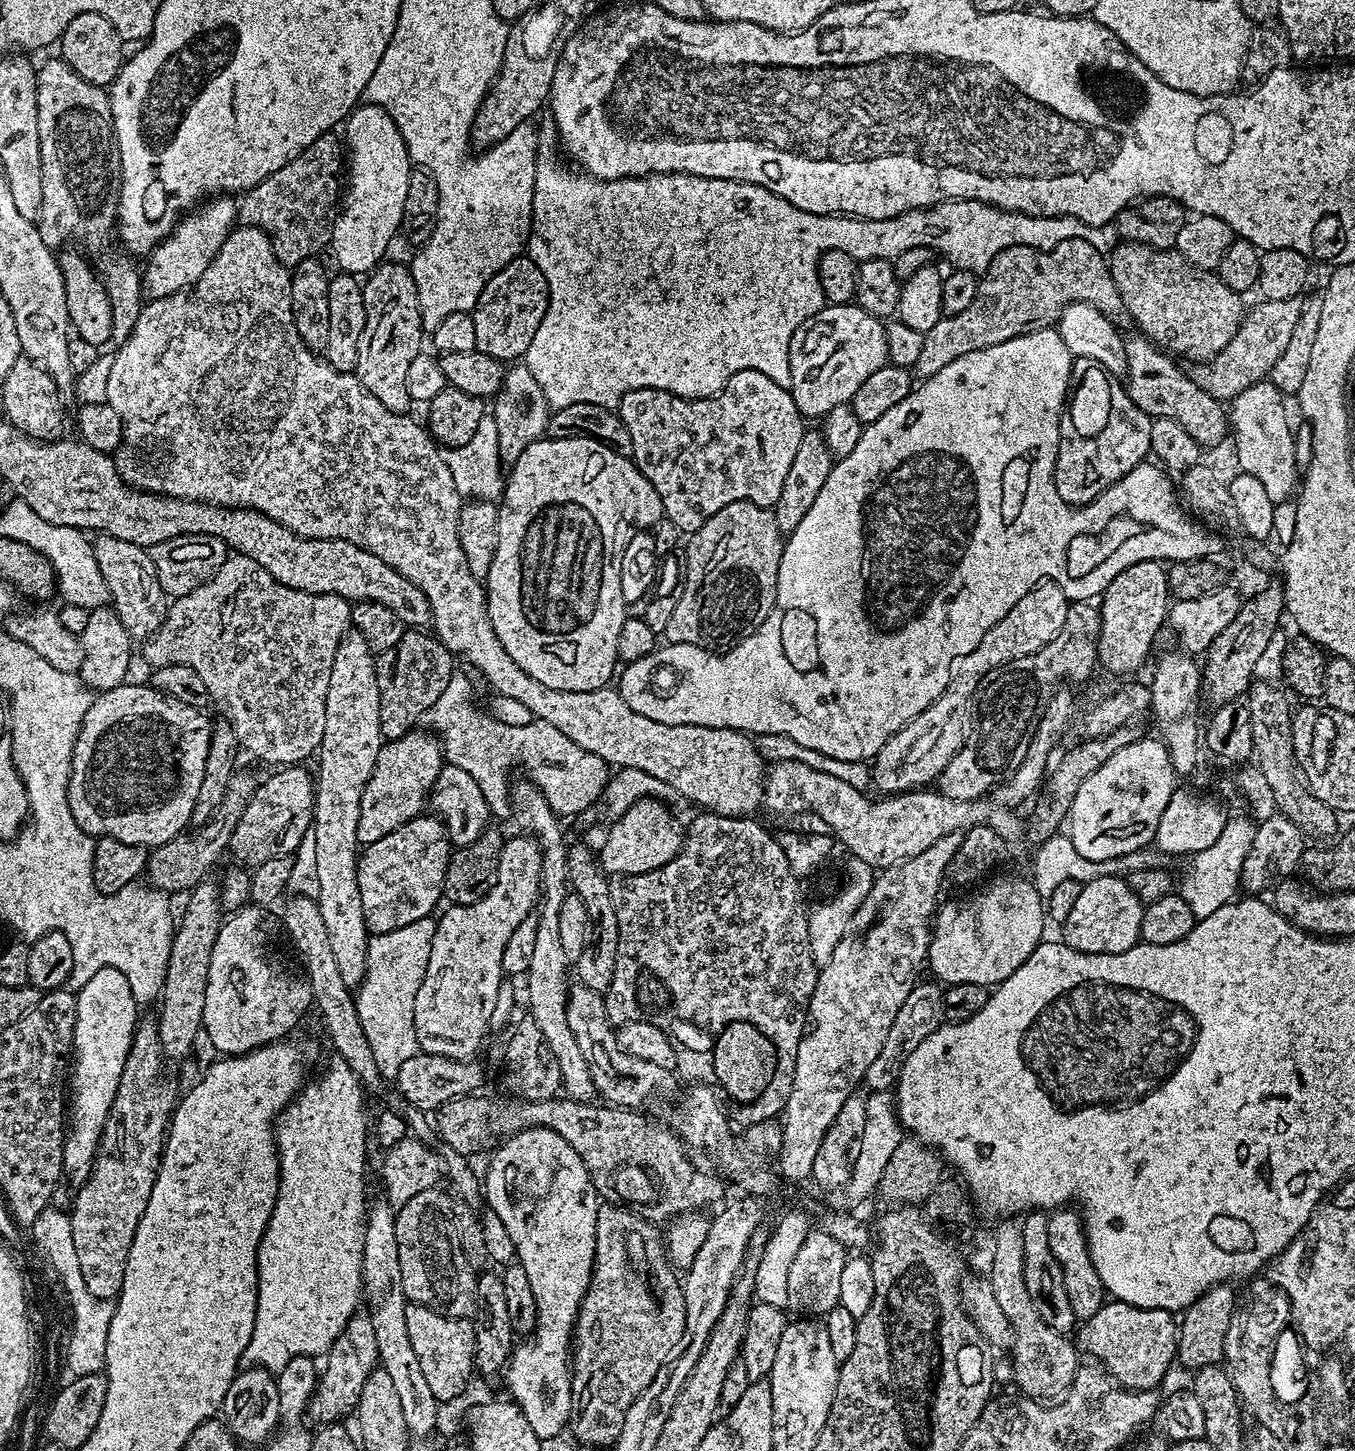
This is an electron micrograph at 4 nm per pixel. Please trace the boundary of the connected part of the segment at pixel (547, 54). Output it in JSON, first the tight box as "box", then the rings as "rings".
{"box":[470,7,580,152],"rings":[[[538,7],[525,12],[509,29],[506,51],[499,72],[488,87],[470,128],[471,147],[478,152],[490,150],[513,135],[551,97],[554,70],[569,38],[580,27],[577,20],[554,20],[540,16]]]}

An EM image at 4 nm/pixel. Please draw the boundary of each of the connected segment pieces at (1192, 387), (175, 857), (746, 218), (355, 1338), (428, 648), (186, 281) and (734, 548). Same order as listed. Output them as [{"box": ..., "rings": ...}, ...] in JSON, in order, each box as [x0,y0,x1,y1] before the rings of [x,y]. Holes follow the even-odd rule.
[{"box":[1126,337,1228,439],"rings":[[[1145,337],[1129,339],[1126,344],[1128,371],[1126,373],[1128,396],[1142,411],[1154,418],[1171,418],[1178,421],[1183,431],[1199,439],[1204,430],[1204,424],[1212,424],[1216,416],[1228,416],[1221,401],[1202,390],[1190,379],[1187,373],[1177,366]]]},{"box":[147,789,247,894],"rings":[[[235,789],[227,792],[226,797],[223,799],[222,820],[220,822],[220,830],[216,838],[205,846],[197,846],[196,843],[190,842],[188,835],[182,834],[175,836],[172,841],[157,845],[147,857],[147,865],[149,870],[148,876],[149,885],[154,890],[162,892],[168,891],[168,894],[175,894],[178,892],[188,892],[196,888],[207,876],[205,876],[208,868],[214,865],[223,855],[225,855],[225,848],[229,840],[230,834],[237,825],[237,817],[240,815],[240,810],[243,807],[245,800],[247,800],[247,793],[240,792]],[[151,868],[153,869],[151,871]]]},{"box":[522,174,904,410],"rings":[[[640,174],[626,180],[590,181],[590,206],[586,206],[586,216],[582,216],[582,234],[566,242],[566,250],[550,252],[545,244],[529,243],[527,255],[542,270],[548,283],[548,309],[534,330],[534,339],[525,350],[522,363],[528,367],[538,384],[549,409],[565,408],[575,404],[593,404],[613,410],[619,409],[622,398],[630,390],[657,388],[683,400],[705,400],[723,390],[726,382],[742,370],[758,370],[774,382],[790,385],[790,362],[788,348],[792,335],[805,327],[825,307],[824,291],[818,278],[817,264],[821,252],[827,248],[841,248],[852,255],[852,259],[892,260],[902,254],[904,244],[898,242],[896,216],[889,220],[862,220],[850,216],[819,216],[806,210],[798,210],[786,198],[774,194],[757,184],[744,184],[740,180],[711,180],[699,174],[678,176],[675,174]]]},{"box":[307,1314,382,1424],"rings":[[[357,1314],[348,1320],[343,1333],[329,1348],[319,1382],[312,1399],[307,1405],[308,1416],[320,1424],[330,1424],[342,1419],[350,1412],[359,1409],[360,1400],[369,1378],[377,1369],[378,1358],[382,1353],[382,1342],[378,1339],[375,1325],[364,1326],[363,1315]]]},{"box":[379,626,454,740],"rings":[[[414,626],[403,629],[397,637],[394,651],[394,670],[392,686],[381,693],[379,722],[383,739],[397,740],[410,731],[410,720],[420,715],[424,708],[431,709],[441,696],[452,676],[452,660],[454,654],[446,650],[444,644],[437,640],[433,633]]]},{"box":[142,199,235,299],"rings":[[[215,199],[211,203],[213,206],[198,216],[183,219],[171,236],[152,250],[148,258],[150,262],[145,265],[142,274],[145,293],[151,299],[166,297],[191,287],[191,284],[208,269],[235,223],[234,206],[228,200],[231,199]]]},{"box":[662,500,784,650],"rings":[[[739,500],[738,502],[730,502],[730,506],[722,506],[722,510],[718,510],[718,514],[714,514],[705,522],[697,532],[691,533],[688,549],[682,552],[682,583],[678,589],[676,597],[676,605],[670,614],[670,618],[666,622],[662,636],[669,644],[693,644],[700,649],[709,650],[709,648],[718,648],[714,650],[727,650],[737,643],[740,631],[747,624],[752,624],[761,615],[760,608],[767,609],[773,603],[776,595],[776,579],[778,578],[778,566],[780,565],[780,555],[784,552],[784,544],[782,543],[782,534],[776,525],[775,511],[763,508],[757,504],[752,504],[749,500]]]}]

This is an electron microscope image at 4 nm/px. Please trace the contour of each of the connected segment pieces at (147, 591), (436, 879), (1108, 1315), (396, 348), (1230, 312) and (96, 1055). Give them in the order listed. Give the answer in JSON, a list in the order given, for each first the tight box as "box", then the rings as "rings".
[{"box":[92,534,170,642],"rings":[[[103,534],[95,537],[92,548],[108,587],[111,607],[115,609],[128,635],[136,642],[144,642],[155,636],[164,617],[168,615],[170,600],[164,595],[164,588],[157,582],[153,569],[148,565],[149,553],[134,542]]]},{"box":[356,814,450,933],"rings":[[[421,814],[402,825],[404,832],[412,832],[412,828],[416,828],[416,832],[424,832],[424,888],[420,888],[420,884],[408,884],[408,888],[404,888],[404,884],[400,884],[400,880],[392,876],[392,860],[388,860],[388,848],[384,848],[384,844],[374,842],[359,853],[356,878],[362,900],[364,925],[369,933],[398,930],[402,926],[410,926],[410,922],[432,916],[437,911],[436,903],[440,896],[442,900],[444,892],[444,871],[448,868],[450,841],[439,819],[427,815]]]},{"box":[1079,1302,1178,1390],"rings":[[[1105,1302],[1098,1314],[1087,1317],[1081,1324],[1084,1325],[1080,1328],[1079,1351],[1089,1352],[1097,1360],[1093,1361],[1125,1390],[1155,1389],[1155,1384],[1167,1374],[1168,1367],[1174,1364],[1178,1320],[1173,1313],[1167,1312],[1164,1308],[1139,1308],[1123,1302]]]},{"box":[354,263,422,414],"rings":[[[381,263],[378,270],[373,271],[367,277],[368,282],[363,285],[364,305],[367,308],[365,314],[365,328],[358,339],[357,362],[354,375],[360,381],[361,387],[365,389],[386,410],[399,412],[401,414],[409,411],[410,399],[407,390],[407,371],[410,369],[410,362],[413,362],[416,355],[422,352],[420,346],[420,332],[422,325],[420,323],[420,310],[416,307],[415,288],[412,285],[412,277],[400,264]]]},{"box":[1108,238,1242,358],"rings":[[[1128,238],[1125,244],[1114,248],[1108,268],[1125,300],[1129,317],[1140,323],[1139,331],[1145,337],[1168,350],[1193,352],[1196,358],[1211,358],[1225,348],[1242,319],[1241,293],[1228,289],[1216,274],[1197,275],[1200,277],[1195,292],[1188,277],[1188,261],[1171,247]]]},{"box":[66,968,138,1186],"rings":[[[102,968],[84,981],[80,992],[75,993],[76,1025],[72,1042],[74,1106],[69,1109],[68,1118],[72,1140],[67,1138],[69,1144],[66,1145],[66,1169],[70,1171],[71,1183],[76,1186],[83,1184],[92,1171],[100,1136],[110,1114],[138,1023],[138,1003],[124,974],[115,968]]]}]

